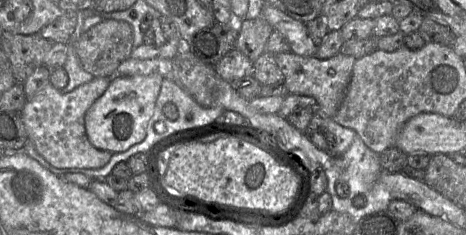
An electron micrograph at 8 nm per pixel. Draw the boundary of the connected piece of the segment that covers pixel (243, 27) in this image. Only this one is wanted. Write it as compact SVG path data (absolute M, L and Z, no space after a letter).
M261 17L237 21L235 49L254 62L263 52L273 28Z

